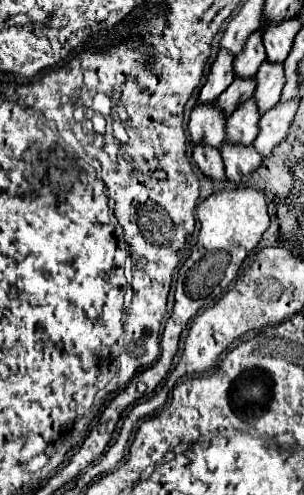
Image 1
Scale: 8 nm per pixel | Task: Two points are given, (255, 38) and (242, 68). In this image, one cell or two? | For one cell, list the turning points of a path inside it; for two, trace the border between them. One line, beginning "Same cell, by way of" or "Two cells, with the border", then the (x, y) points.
Same cell, by way of (249, 53)

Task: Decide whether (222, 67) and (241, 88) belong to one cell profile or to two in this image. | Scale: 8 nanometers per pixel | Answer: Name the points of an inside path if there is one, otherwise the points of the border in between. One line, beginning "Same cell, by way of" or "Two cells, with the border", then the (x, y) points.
Two cells, with the border (215, 103), (216, 99), (234, 82), (235, 78)

